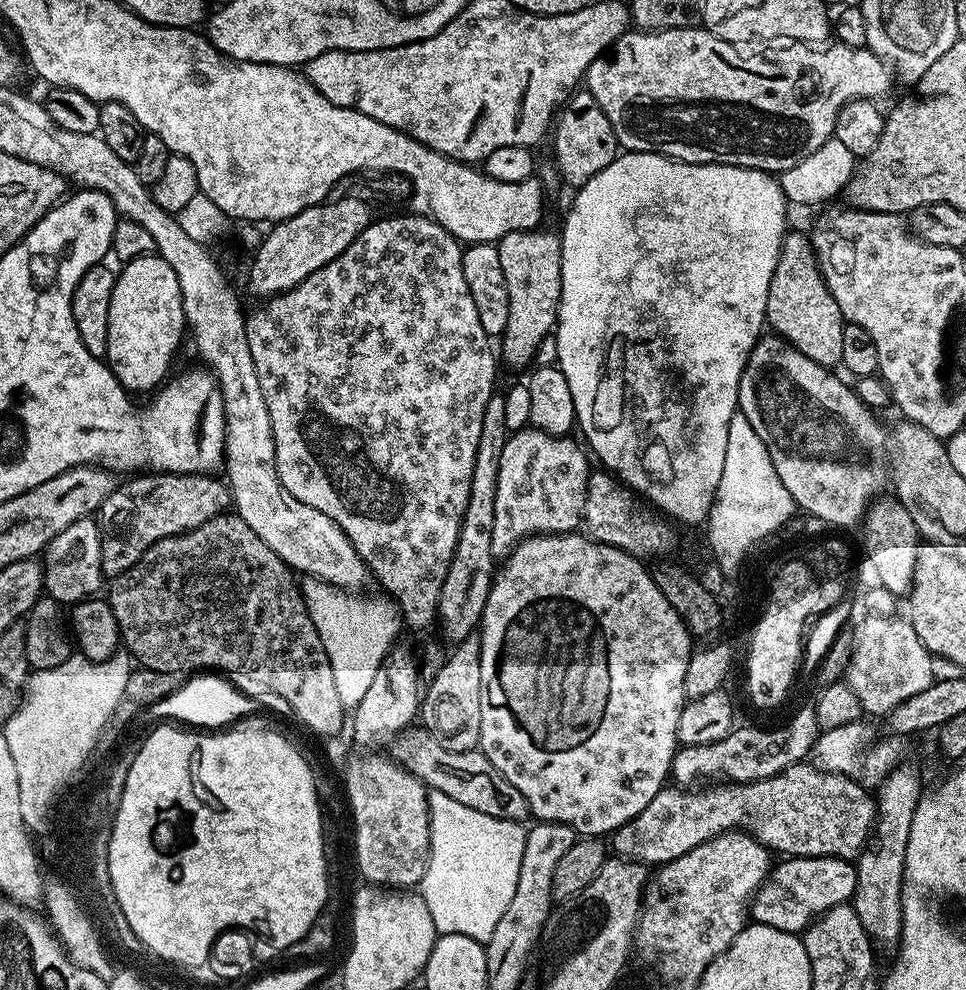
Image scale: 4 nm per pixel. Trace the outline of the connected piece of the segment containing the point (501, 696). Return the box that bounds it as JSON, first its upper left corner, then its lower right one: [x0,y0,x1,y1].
[478,534,694,838]

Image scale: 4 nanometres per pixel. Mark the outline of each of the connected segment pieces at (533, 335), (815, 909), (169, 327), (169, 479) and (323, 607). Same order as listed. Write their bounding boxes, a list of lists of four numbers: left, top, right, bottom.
[[496,230,562,368],[750,856,855,934],[106,254,186,393],[98,472,232,577],[302,578,402,709]]

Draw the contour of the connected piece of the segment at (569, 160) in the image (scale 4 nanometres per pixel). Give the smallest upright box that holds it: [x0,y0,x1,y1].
[551,90,616,186]

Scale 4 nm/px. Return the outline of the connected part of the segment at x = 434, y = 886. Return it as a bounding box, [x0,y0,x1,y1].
[418,791,525,942]

